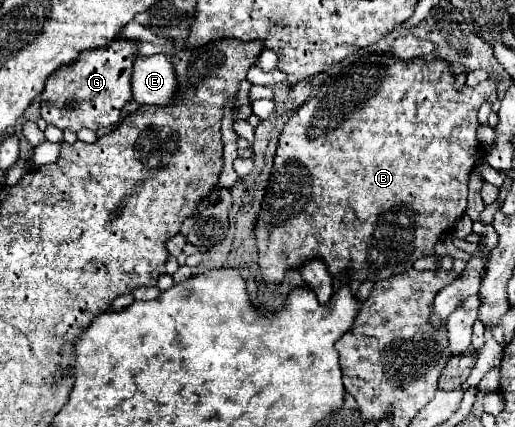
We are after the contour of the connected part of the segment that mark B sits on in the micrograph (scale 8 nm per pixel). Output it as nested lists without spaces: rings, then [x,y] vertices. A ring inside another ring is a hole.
[[[391,53],[383,55],[367,55],[363,59],[351,57],[345,61],[345,65],[333,65],[323,73],[323,85],[319,91],[299,107],[299,111],[285,123],[279,143],[277,143],[277,153],[275,153],[275,163],[271,169],[271,177],[265,187],[265,199],[261,201],[261,211],[259,219],[255,221],[255,243],[257,243],[257,253],[259,253],[259,267],[263,273],[263,281],[269,289],[277,289],[277,285],[283,281],[285,271],[289,269],[299,269],[299,265],[311,261],[311,259],[321,259],[329,273],[339,279],[345,277],[349,279],[349,285],[353,283],[363,283],[363,281],[383,281],[393,275],[405,273],[407,269],[413,267],[413,261],[425,255],[435,255],[435,243],[453,231],[455,221],[465,213],[467,209],[467,183],[469,183],[469,173],[473,167],[479,163],[483,157],[483,151],[479,147],[479,141],[475,137],[477,129],[477,109],[483,101],[491,97],[491,93],[497,91],[495,81],[487,79],[485,85],[477,85],[475,89],[469,89],[467,85],[463,91],[455,91],[453,83],[455,77],[449,71],[449,63],[441,59],[413,59],[413,61],[401,61],[393,57]]]

